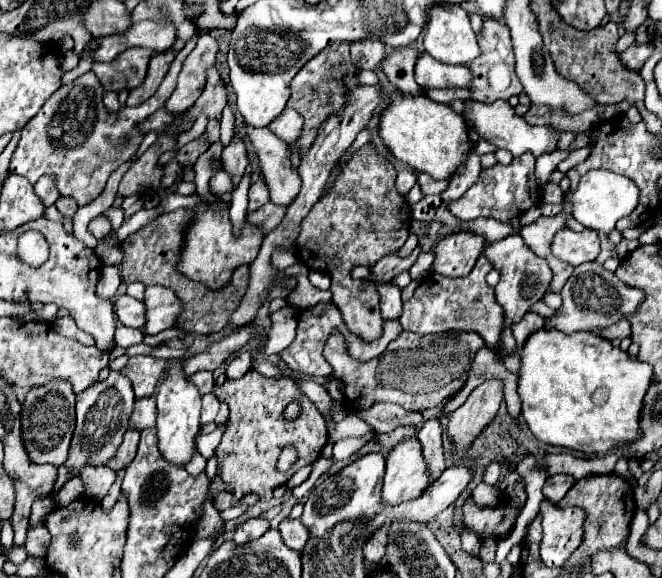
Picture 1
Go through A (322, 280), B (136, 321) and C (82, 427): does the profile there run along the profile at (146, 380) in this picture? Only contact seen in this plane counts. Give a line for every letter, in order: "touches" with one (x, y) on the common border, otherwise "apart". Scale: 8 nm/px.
A: apart
B: apart
C: touches (129, 382)

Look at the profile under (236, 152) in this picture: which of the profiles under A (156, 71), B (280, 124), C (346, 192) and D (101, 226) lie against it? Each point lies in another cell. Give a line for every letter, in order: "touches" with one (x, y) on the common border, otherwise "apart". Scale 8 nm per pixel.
A: apart
B: apart
C: apart
D: apart

